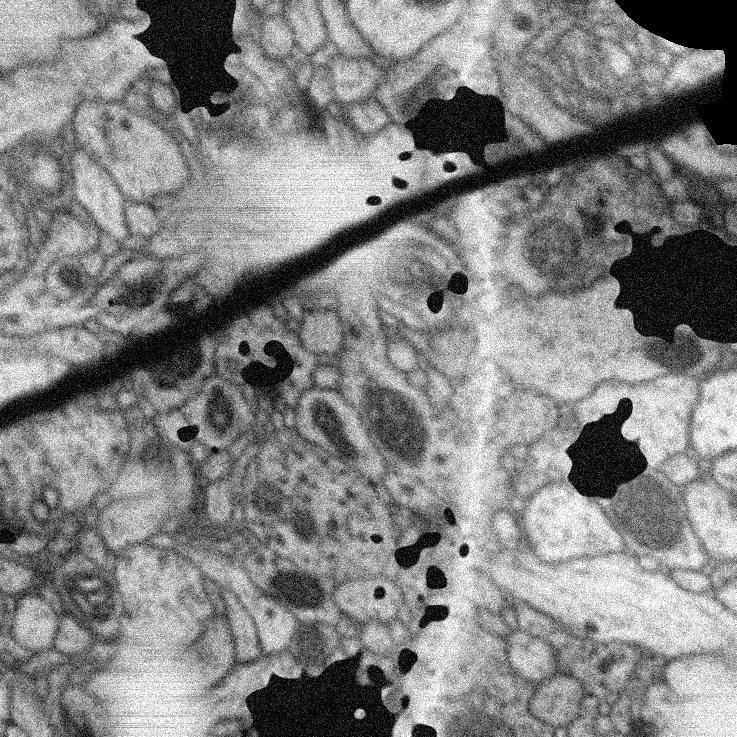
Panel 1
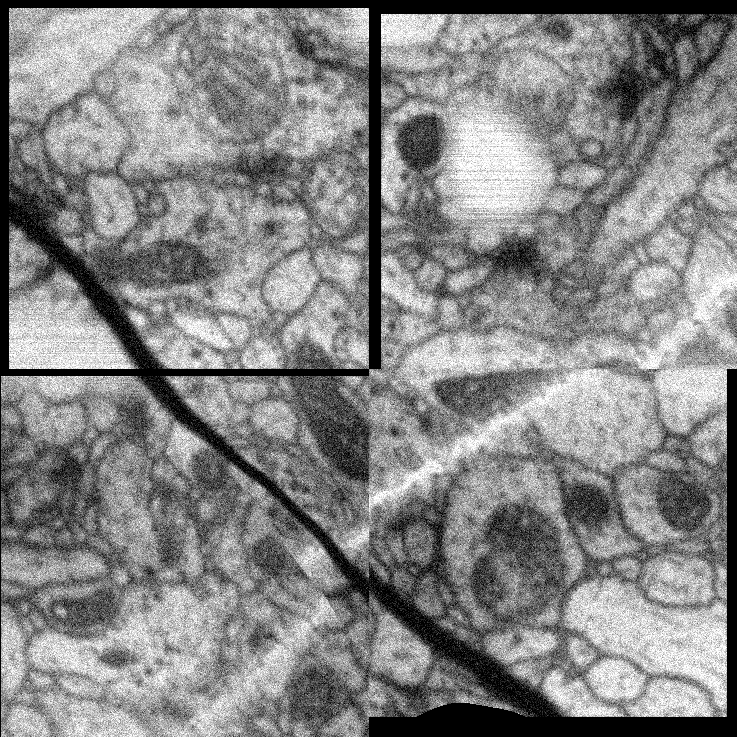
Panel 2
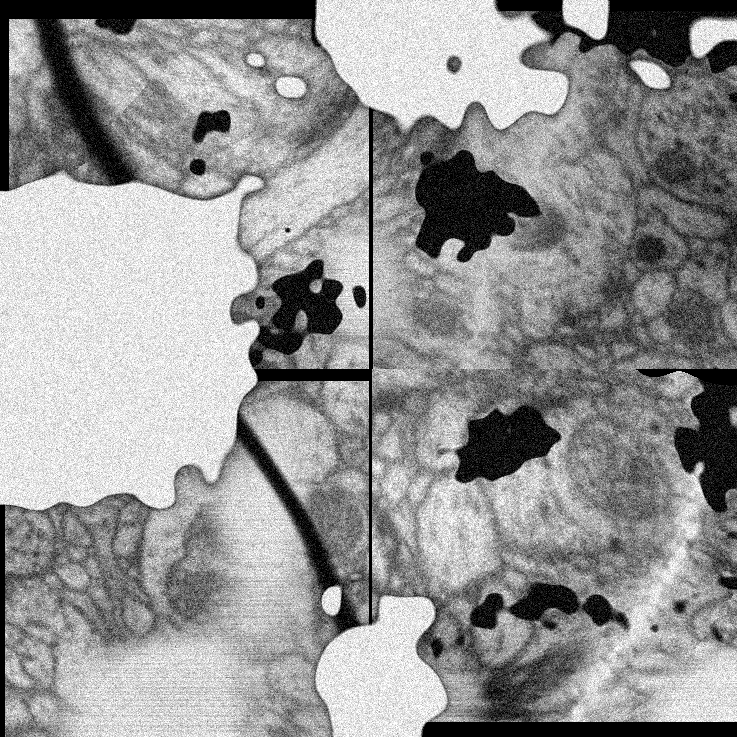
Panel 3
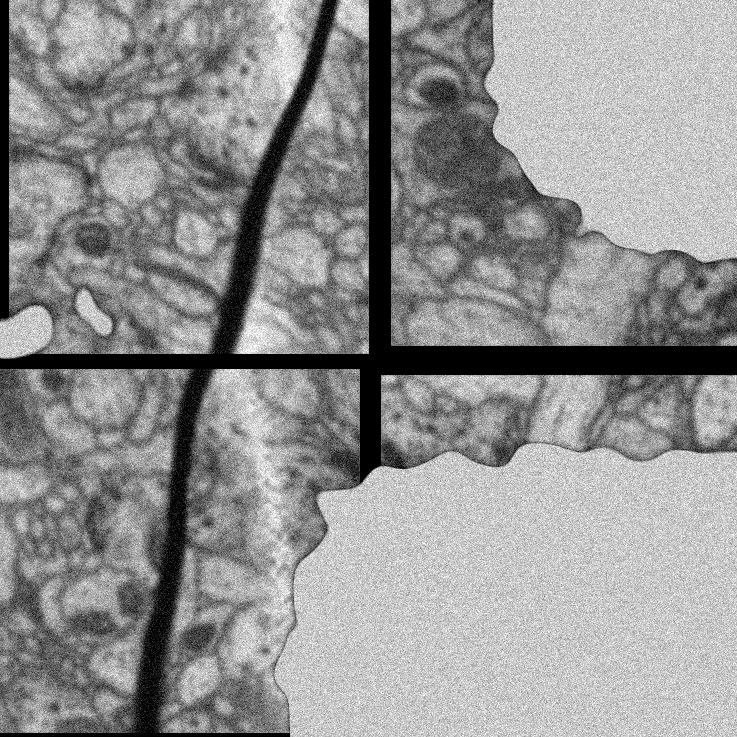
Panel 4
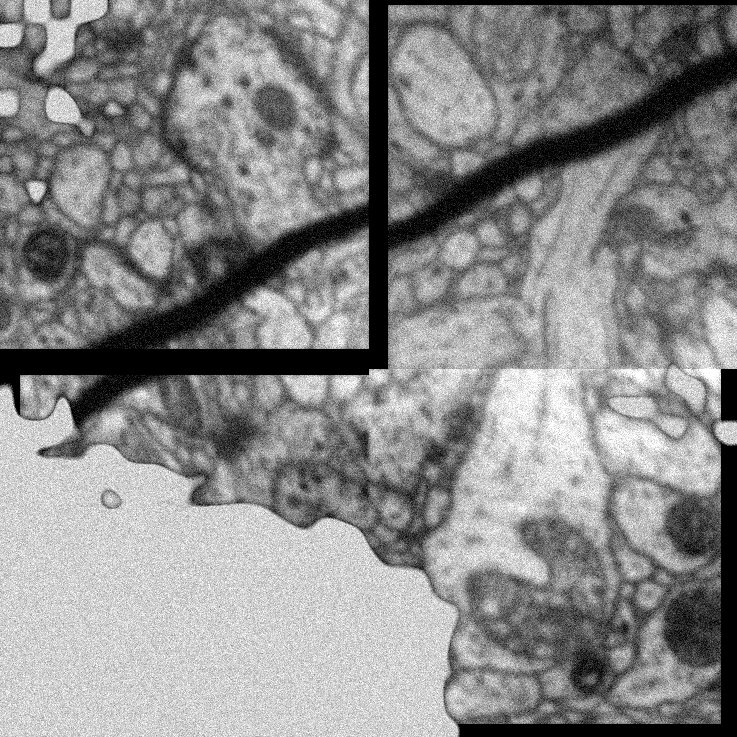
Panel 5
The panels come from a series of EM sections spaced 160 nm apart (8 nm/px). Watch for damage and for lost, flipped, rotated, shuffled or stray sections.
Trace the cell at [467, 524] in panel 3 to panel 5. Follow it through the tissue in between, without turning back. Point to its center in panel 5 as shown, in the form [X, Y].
[79, 179]

